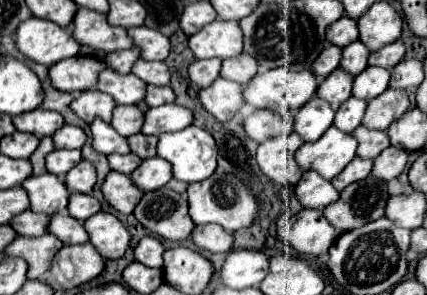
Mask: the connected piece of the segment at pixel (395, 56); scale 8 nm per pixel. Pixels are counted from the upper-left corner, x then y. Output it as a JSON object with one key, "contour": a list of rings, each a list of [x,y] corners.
{"contour":[[[401,39],[377,49],[371,53],[369,57],[369,65],[379,65],[379,67],[387,67],[387,69],[393,69],[405,55],[405,45]]]}

